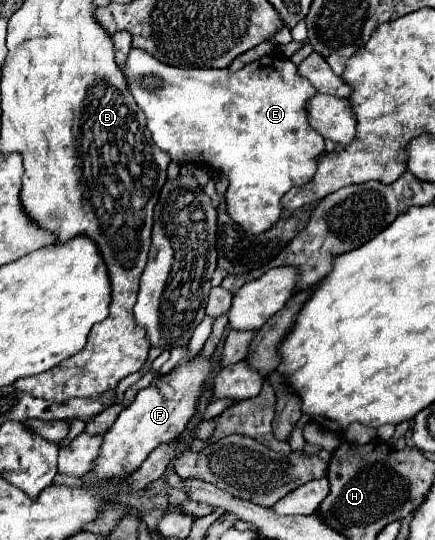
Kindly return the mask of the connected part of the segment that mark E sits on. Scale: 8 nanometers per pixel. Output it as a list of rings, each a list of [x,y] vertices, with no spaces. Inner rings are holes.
[[[133,48],[121,70],[127,76],[135,102],[145,112],[153,142],[177,164],[203,164],[223,172],[229,180],[225,192],[225,198],[229,196],[229,216],[247,232],[259,234],[271,228],[283,212],[281,198],[285,192],[293,186],[307,184],[315,176],[319,156],[325,152],[325,140],[307,120],[307,102],[317,90],[297,72],[297,66],[289,58],[263,56],[233,72],[229,68],[175,68]]]

